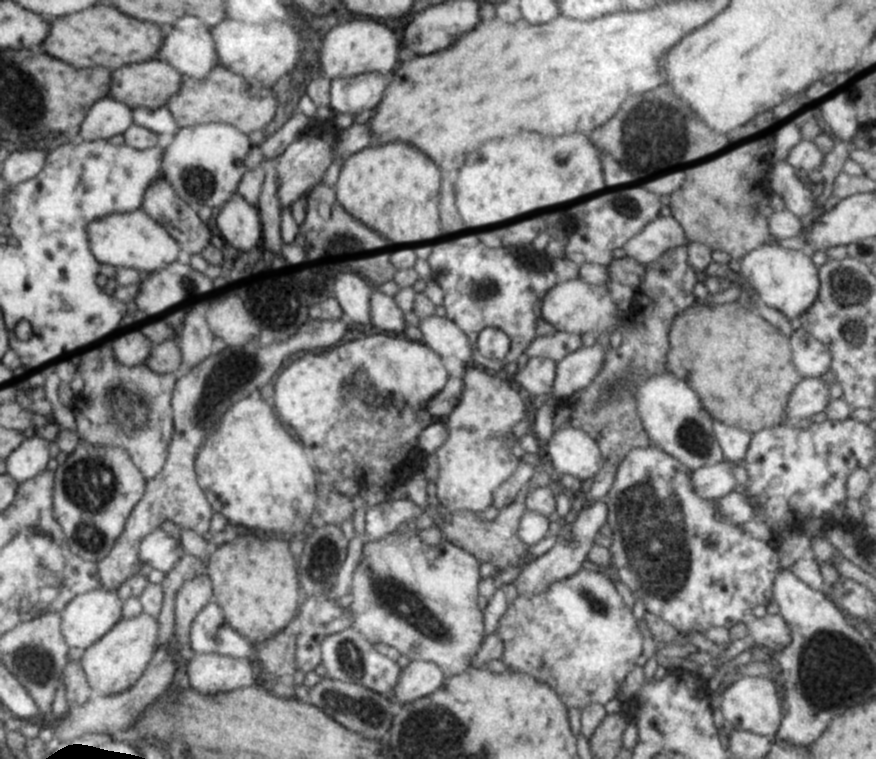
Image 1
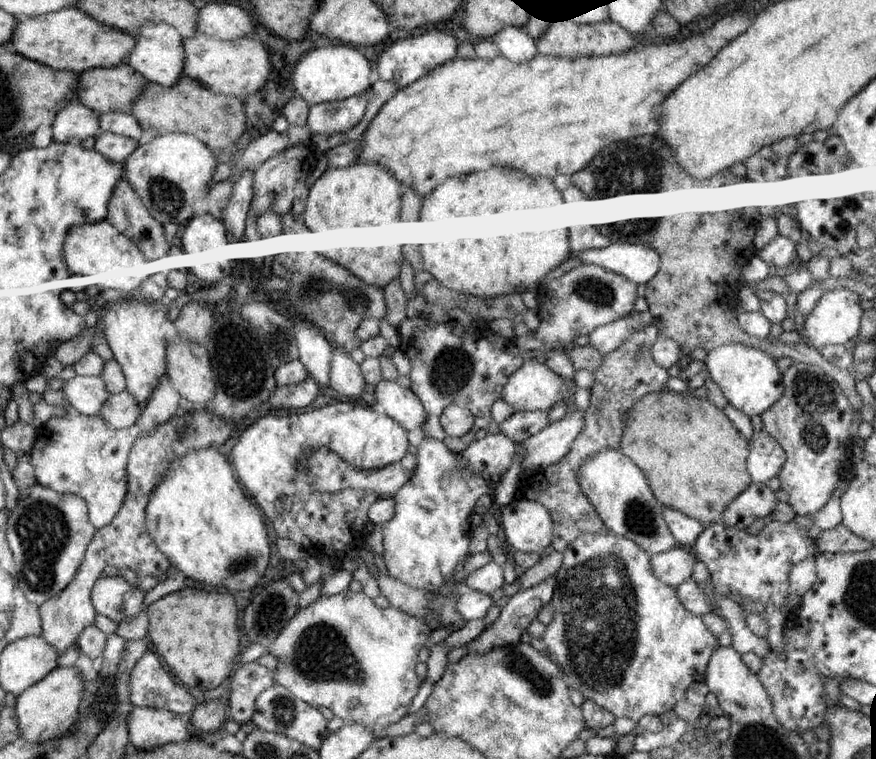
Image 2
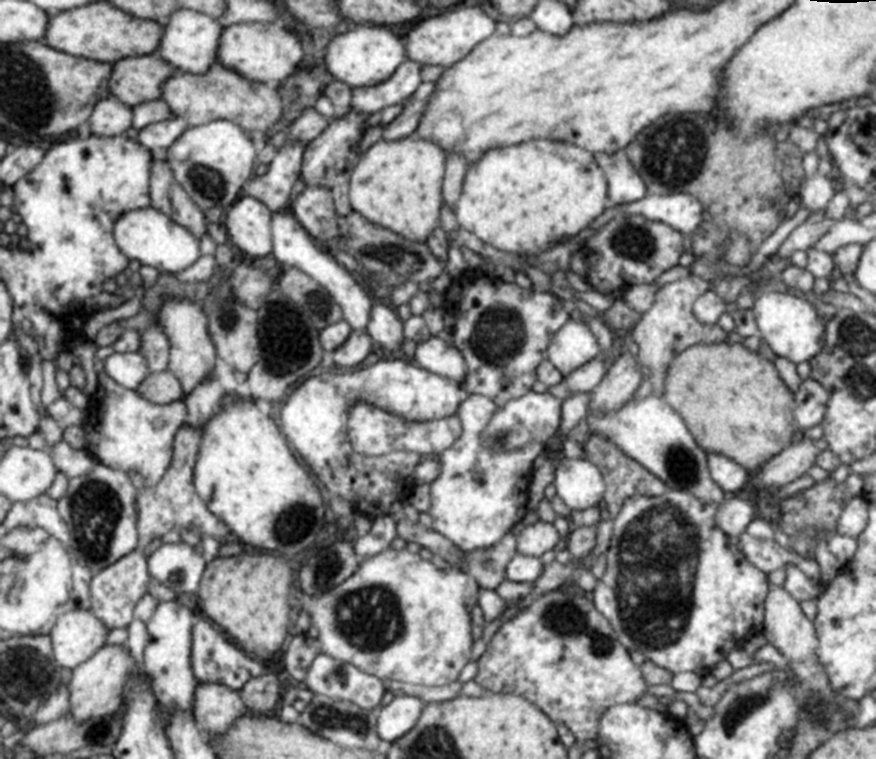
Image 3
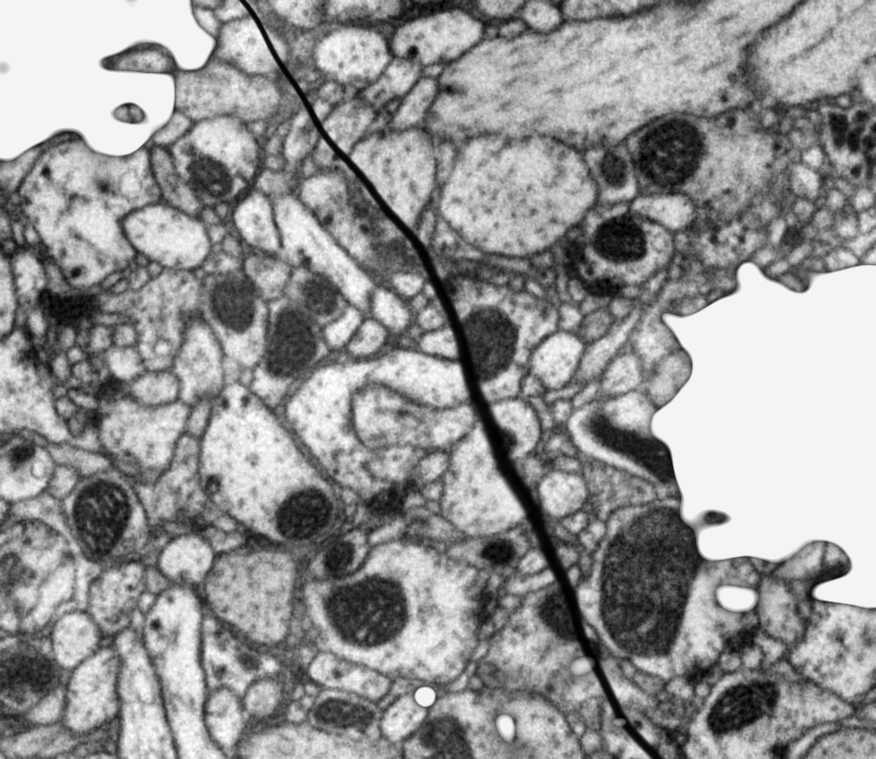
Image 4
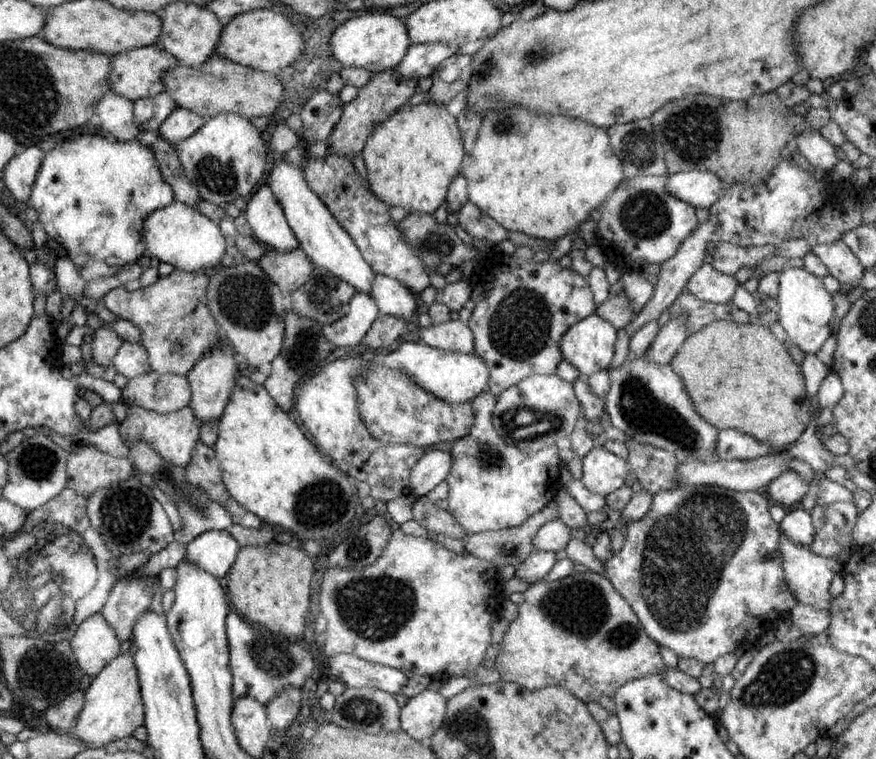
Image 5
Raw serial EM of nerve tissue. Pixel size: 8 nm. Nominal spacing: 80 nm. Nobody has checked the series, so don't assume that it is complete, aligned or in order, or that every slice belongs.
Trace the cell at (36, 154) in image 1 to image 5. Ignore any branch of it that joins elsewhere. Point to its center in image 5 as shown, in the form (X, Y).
(19, 174)

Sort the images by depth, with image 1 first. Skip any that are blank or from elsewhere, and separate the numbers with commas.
1, 2, 3, 4, 5

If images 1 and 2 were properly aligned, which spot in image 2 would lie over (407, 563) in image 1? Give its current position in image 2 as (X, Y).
(350, 628)

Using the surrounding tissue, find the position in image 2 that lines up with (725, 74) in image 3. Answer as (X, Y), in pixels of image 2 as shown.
(684, 99)

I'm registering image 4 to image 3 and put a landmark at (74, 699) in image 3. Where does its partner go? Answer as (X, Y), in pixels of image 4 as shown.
(76, 698)

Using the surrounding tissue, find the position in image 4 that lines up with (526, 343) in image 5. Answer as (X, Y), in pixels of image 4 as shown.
(489, 362)

